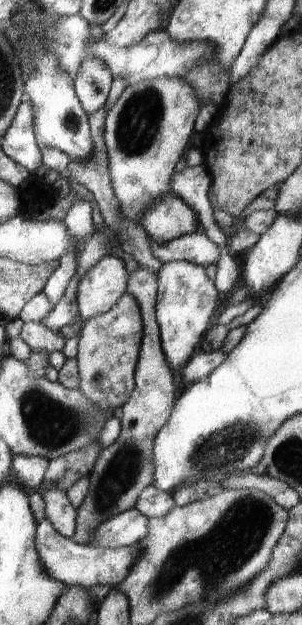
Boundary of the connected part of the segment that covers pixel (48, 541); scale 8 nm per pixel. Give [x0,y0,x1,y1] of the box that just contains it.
[37,517,145,590]

